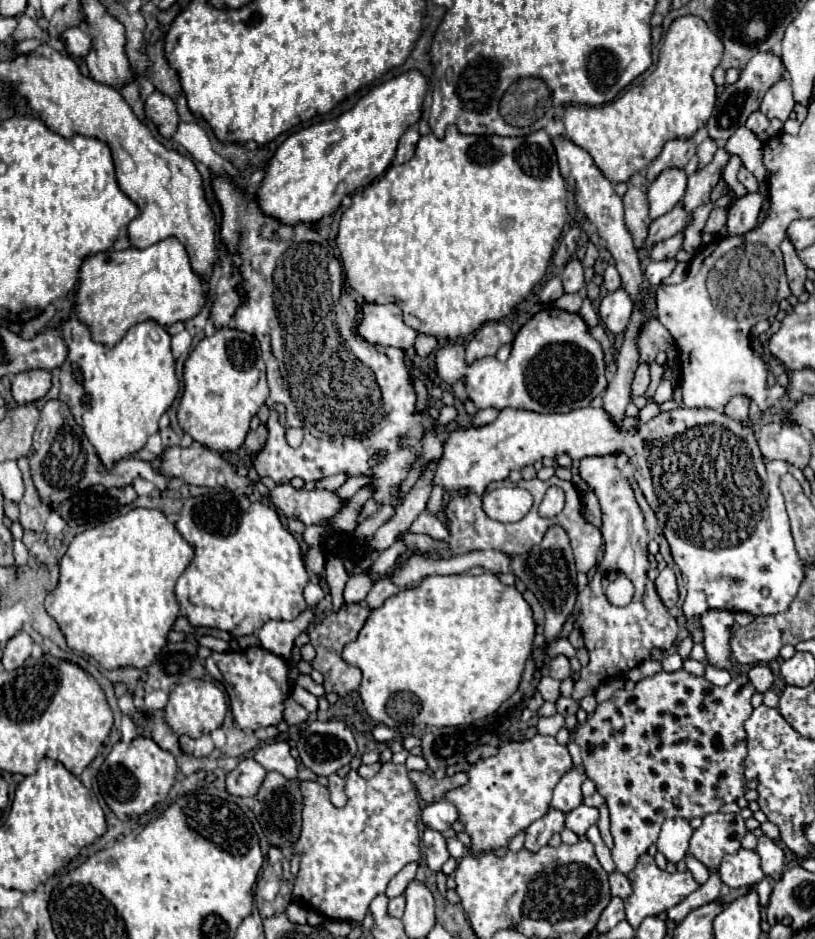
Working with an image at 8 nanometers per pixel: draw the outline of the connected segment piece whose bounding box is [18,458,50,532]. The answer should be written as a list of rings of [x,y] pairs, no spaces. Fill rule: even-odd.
[[[20,458],[20,460],[18,460],[18,468],[20,468],[20,472],[22,472],[24,486],[26,486],[24,498],[20,500],[20,524],[22,524],[26,530],[42,532],[42,530],[44,530],[44,524],[46,524],[46,518],[50,516],[50,508],[48,508],[48,506],[38,498],[38,494],[36,494],[36,488],[34,488],[32,478],[30,478],[28,460],[26,460],[26,458]]]

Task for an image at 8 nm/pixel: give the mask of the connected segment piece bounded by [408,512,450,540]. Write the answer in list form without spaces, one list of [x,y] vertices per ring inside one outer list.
[[[422,512],[422,514],[414,520],[414,524],[408,528],[408,532],[410,532],[410,534],[428,534],[428,536],[432,536],[432,538],[436,538],[436,540],[446,540],[446,538],[450,536],[448,528],[446,528],[438,518],[430,516],[428,512]]]

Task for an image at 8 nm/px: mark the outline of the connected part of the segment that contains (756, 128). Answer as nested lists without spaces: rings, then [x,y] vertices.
[[[754,112],[746,122],[746,128],[750,128],[754,134],[762,134],[768,126],[770,126],[770,120],[762,116],[762,112]]]

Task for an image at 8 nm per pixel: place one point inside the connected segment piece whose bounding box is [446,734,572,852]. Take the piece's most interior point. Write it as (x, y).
(507, 792)

